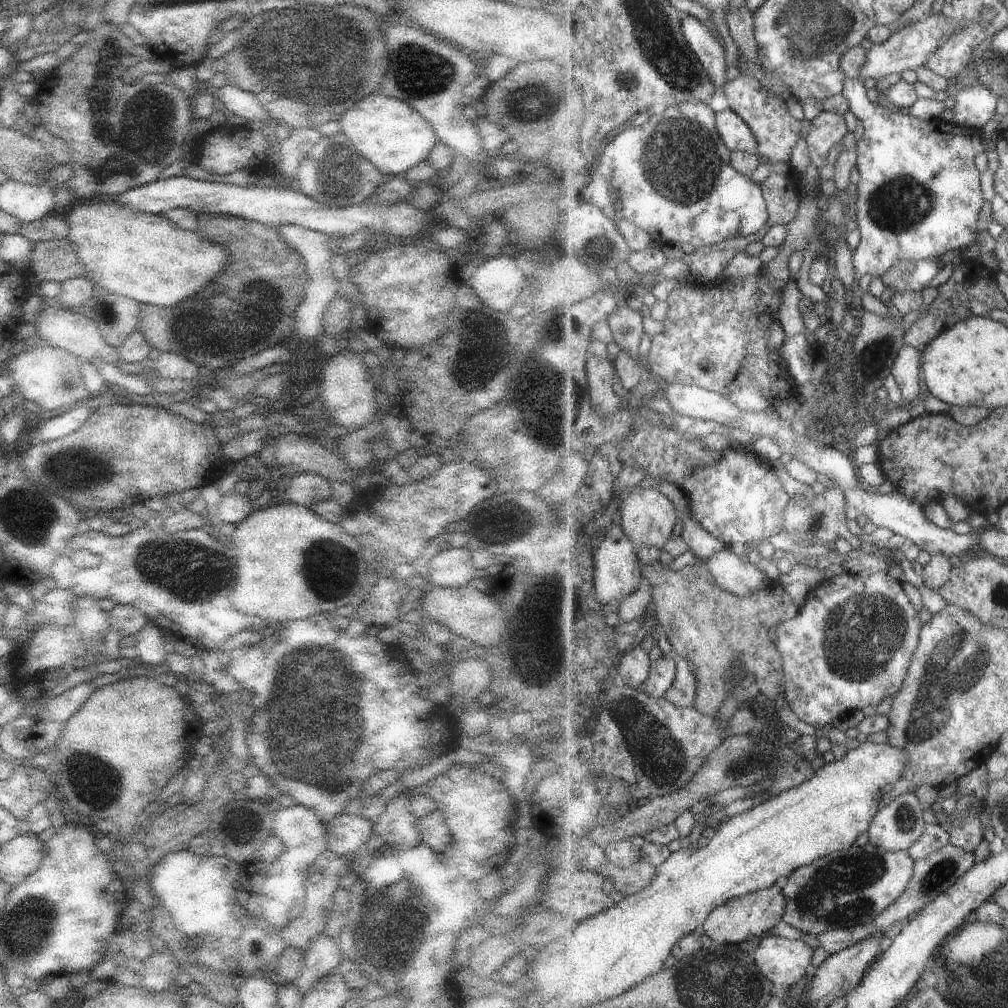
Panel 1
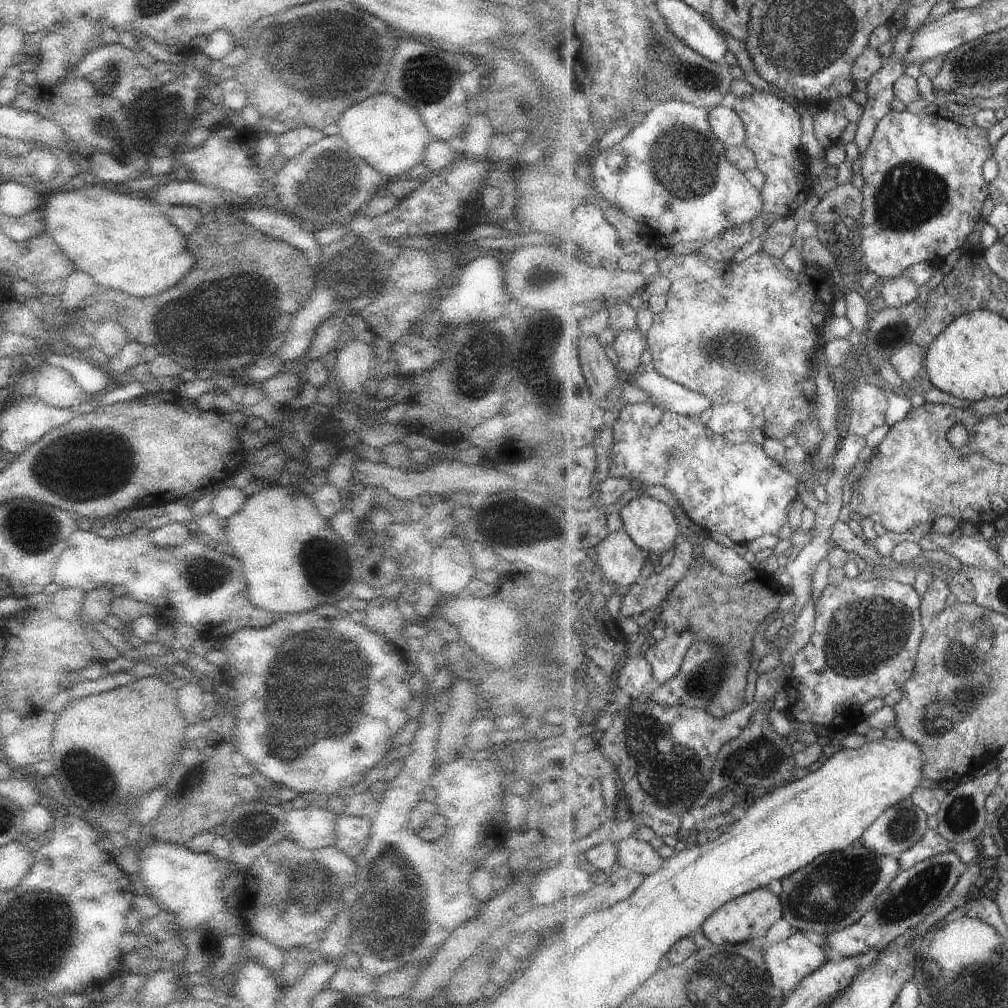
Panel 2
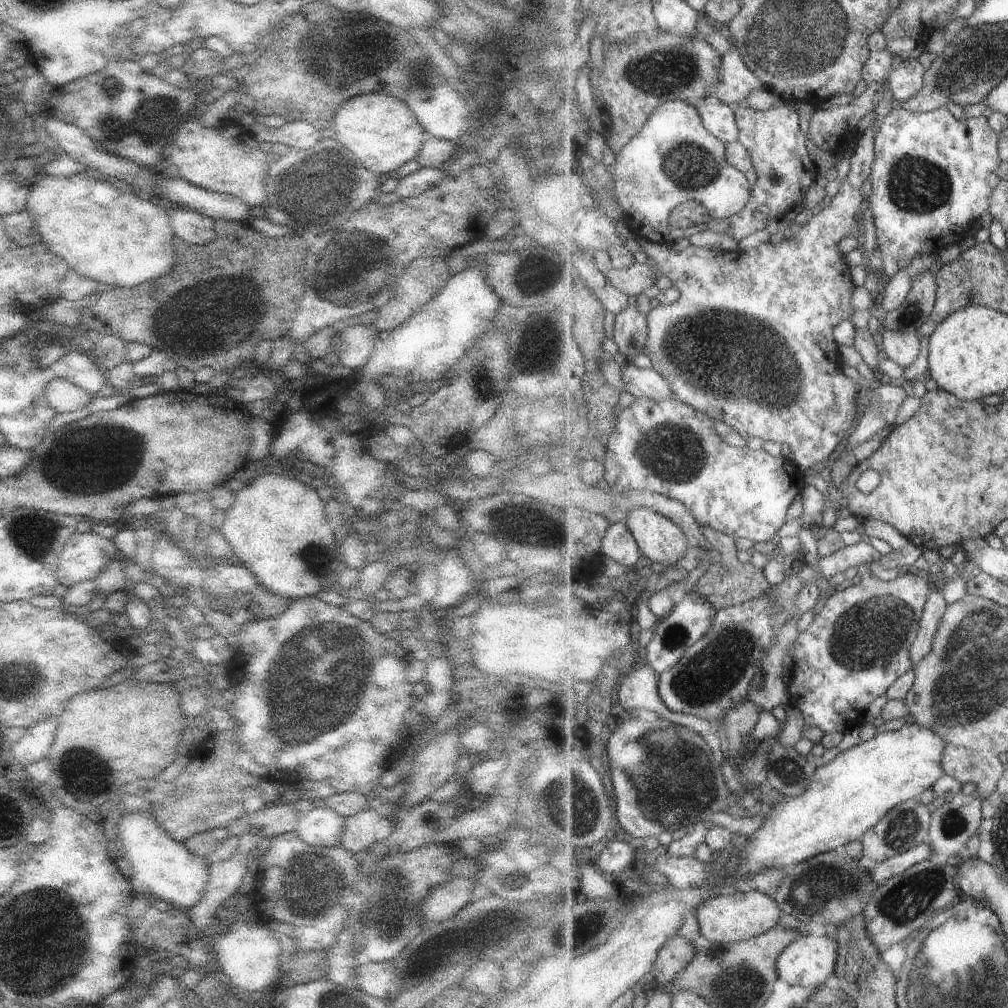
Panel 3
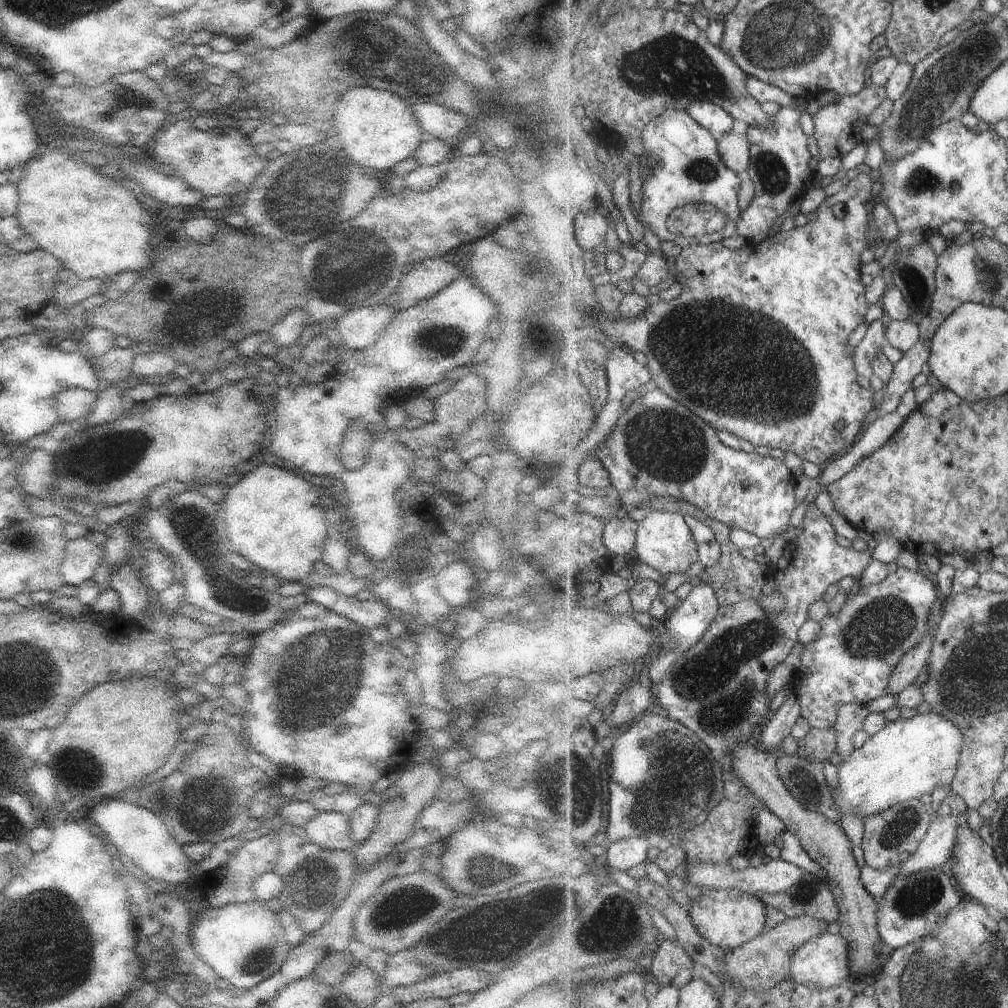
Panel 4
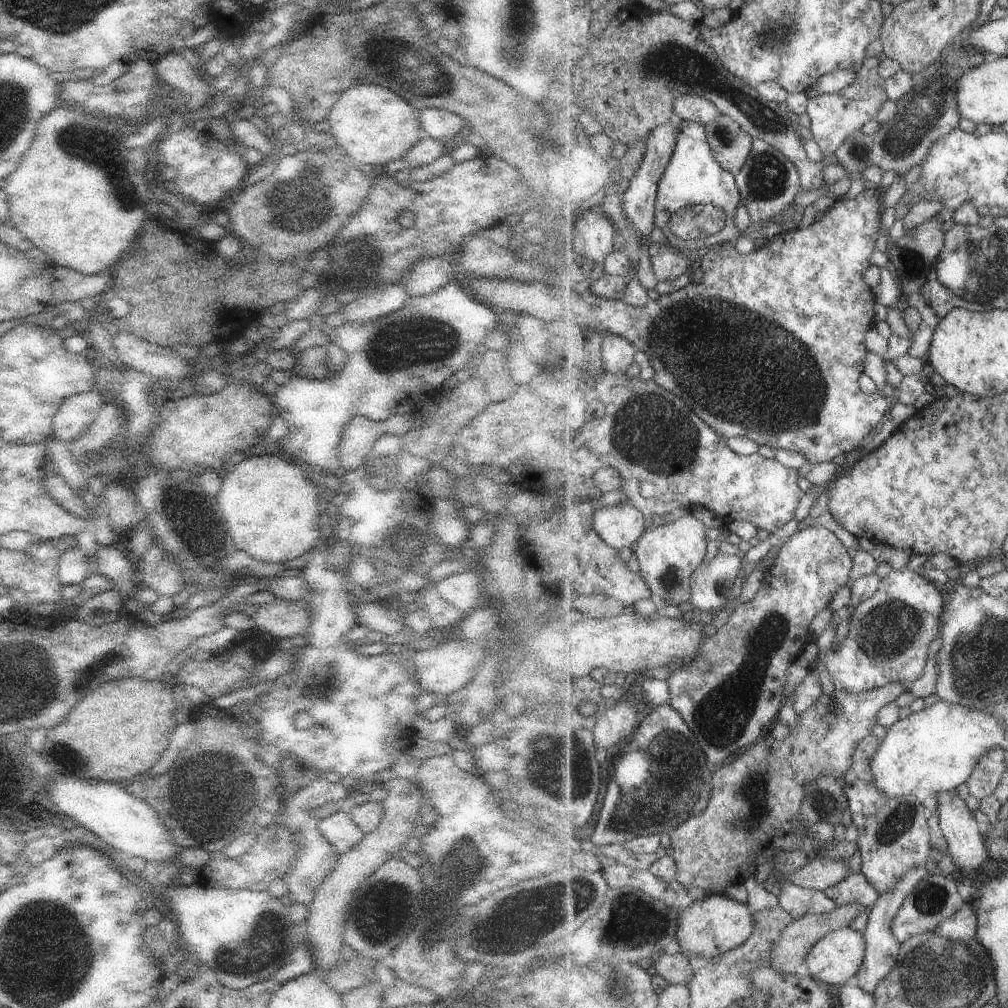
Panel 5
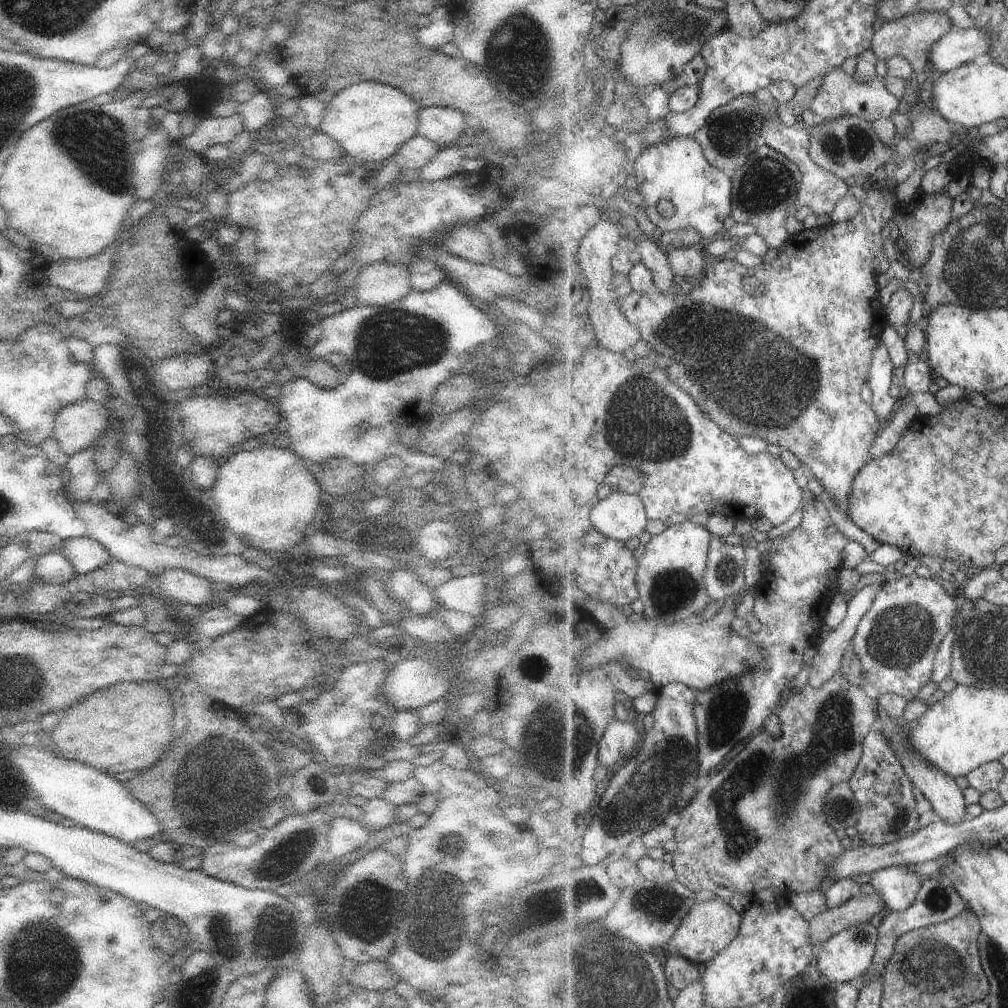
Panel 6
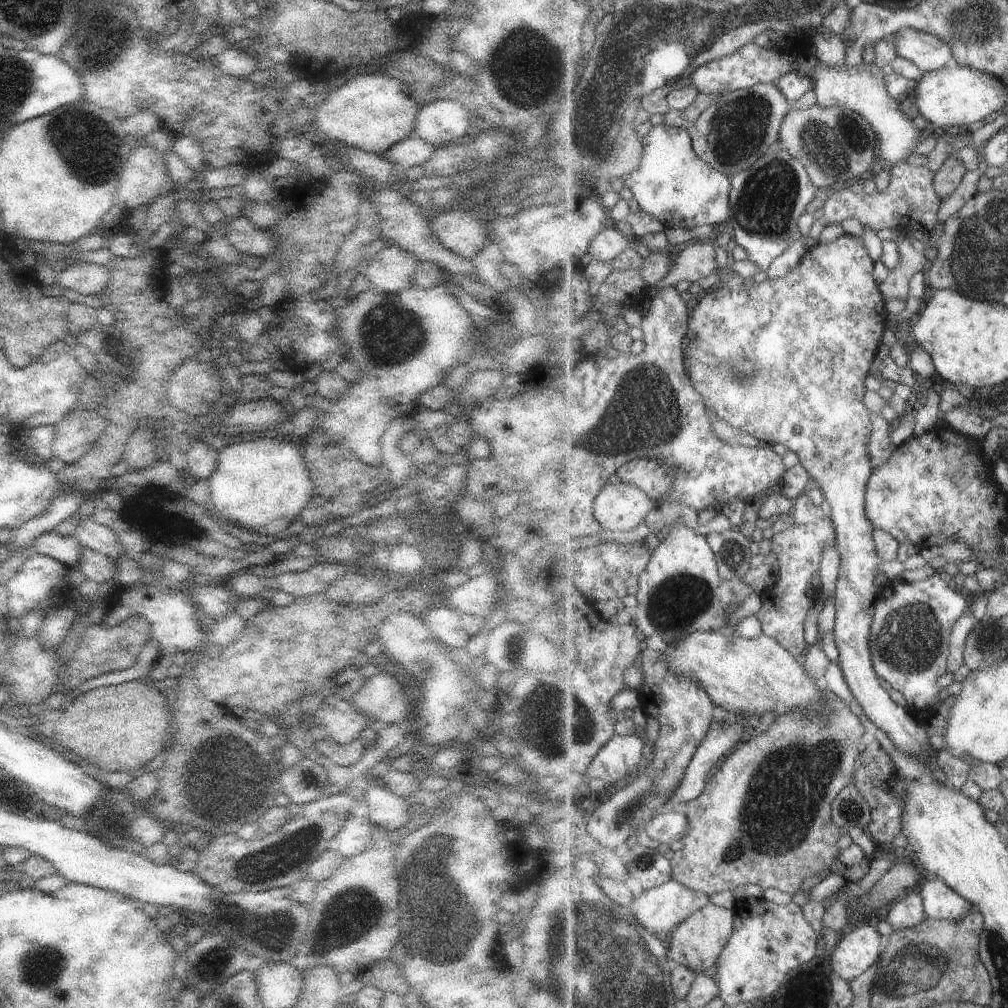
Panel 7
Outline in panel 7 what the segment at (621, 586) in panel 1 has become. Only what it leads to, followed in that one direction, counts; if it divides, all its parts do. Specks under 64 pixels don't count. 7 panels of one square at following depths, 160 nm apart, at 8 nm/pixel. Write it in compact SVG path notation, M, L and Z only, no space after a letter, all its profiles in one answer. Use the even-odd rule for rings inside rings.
M617 480L608 484L594 502L595 518L605 530L631 532L658 506L641 487Z

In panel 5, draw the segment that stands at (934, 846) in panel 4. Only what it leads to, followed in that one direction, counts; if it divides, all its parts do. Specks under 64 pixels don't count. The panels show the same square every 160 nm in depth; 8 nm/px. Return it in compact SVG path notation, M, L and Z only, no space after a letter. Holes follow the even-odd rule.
M929 860L925 864L917 864L910 870L907 870L906 874L903 874L903 878L897 882L897 886L889 892L883 892L880 894L879 899L875 902L875 905L868 909L868 923L864 930L865 938L865 961L864 966L861 968L860 973L856 975L851 981L852 985L861 986L863 990L867 992L875 992L877 986L885 980L885 978L895 969L897 962L900 958L900 950L902 945L895 940L892 934L892 923L897 915L897 912L901 909L905 898L911 893L911 890L915 889L915 886L922 882L930 873L934 870L934 865Z

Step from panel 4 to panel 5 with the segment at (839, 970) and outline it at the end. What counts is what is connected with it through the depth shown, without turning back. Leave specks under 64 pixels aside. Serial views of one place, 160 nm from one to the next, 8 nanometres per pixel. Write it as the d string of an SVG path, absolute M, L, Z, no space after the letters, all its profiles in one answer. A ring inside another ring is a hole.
M843 928L827 934L825 938L821 938L809 954L805 958L805 964L809 972L809 976L817 982L823 982L826 986L831 985L834 989L852 981L861 968L864 966L865 961L865 938L864 932L857 932L853 928Z

